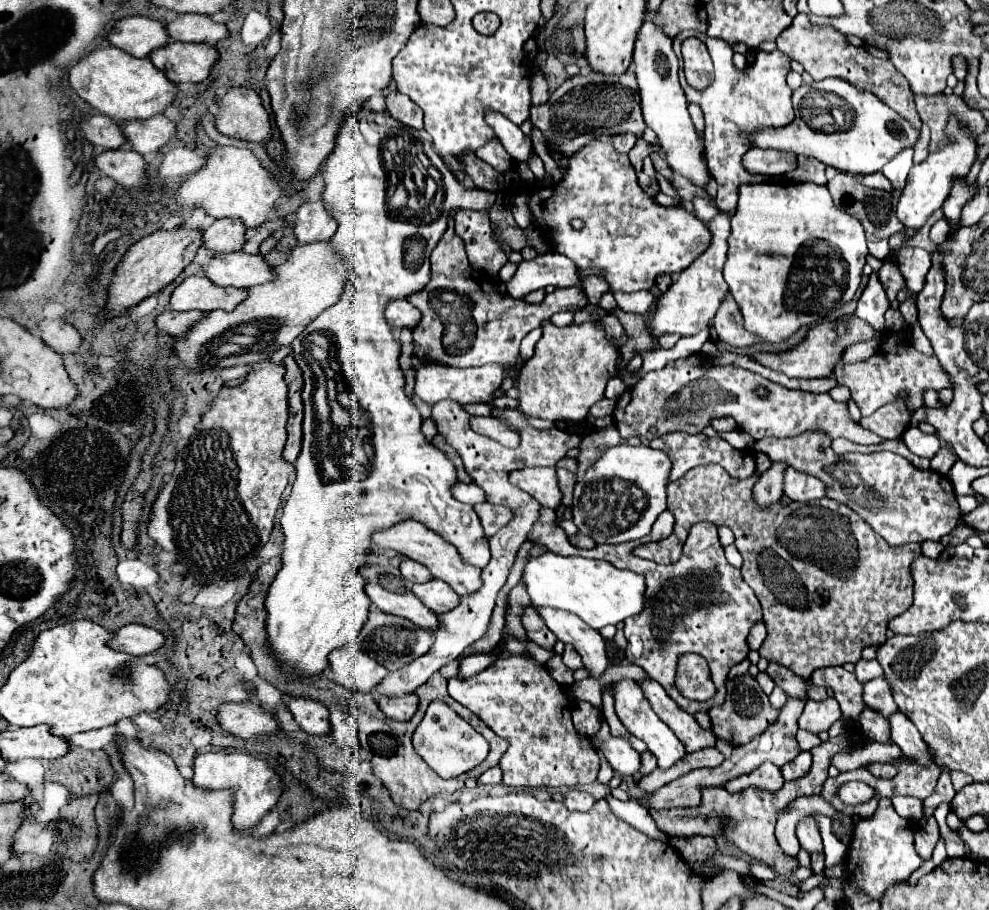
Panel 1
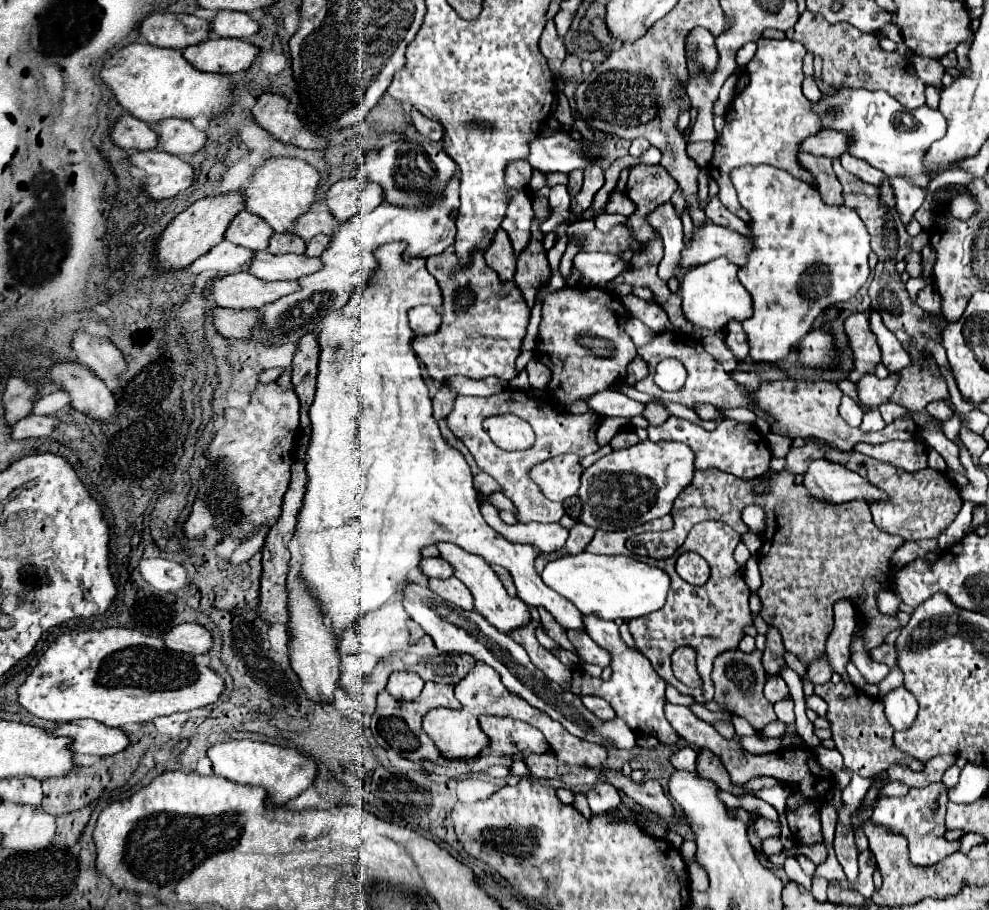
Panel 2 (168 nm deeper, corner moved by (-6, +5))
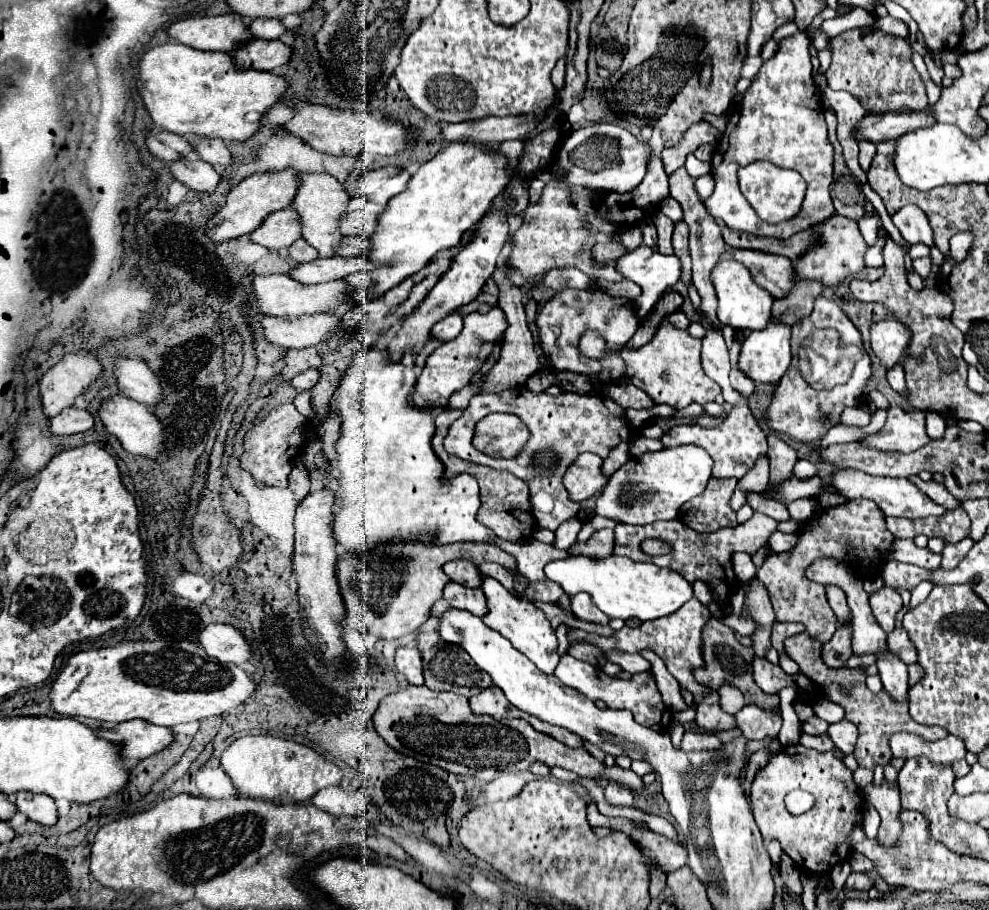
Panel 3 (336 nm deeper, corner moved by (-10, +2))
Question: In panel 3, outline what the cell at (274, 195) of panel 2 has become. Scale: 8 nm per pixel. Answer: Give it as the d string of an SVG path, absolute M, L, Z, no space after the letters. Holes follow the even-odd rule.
M303 173L301 175L301 189L297 191L297 197L291 207L301 215L303 239L309 241L309 245L313 245L319 251L319 257L331 257L335 247L341 243L343 235L339 231L339 221L347 213L349 201L351 201L351 195L333 175L329 173Z

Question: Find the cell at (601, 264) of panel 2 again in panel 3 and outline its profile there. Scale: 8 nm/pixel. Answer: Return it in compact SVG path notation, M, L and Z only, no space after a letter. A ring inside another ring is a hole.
M639 247L619 259L619 271L643 287L643 297L634 301L640 320L647 318L665 289L673 287L681 277L681 261L677 255L661 255L651 247Z

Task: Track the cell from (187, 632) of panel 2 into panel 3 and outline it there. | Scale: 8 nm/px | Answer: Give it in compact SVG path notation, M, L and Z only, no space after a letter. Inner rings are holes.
M209 625L199 635L199 645L223 663L247 663L253 657L251 641L233 625Z

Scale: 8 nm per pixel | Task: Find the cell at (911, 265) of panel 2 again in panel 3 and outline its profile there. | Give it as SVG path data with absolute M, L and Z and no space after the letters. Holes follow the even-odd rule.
M917 258L912 261L912 267L925 280L931 272L931 259Z

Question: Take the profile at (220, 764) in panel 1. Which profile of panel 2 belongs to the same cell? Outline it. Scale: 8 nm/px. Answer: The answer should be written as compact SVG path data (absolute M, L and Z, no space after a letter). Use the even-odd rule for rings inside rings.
M227 740L221 744L215 744L207 750L207 756L213 764L213 772L217 776L223 776L227 780L235 780L249 786L263 786L267 792L267 802L273 808L283 806L291 798L299 796L303 790L307 790L317 774L317 764L297 750L281 748L267 742L253 742L253 740Z

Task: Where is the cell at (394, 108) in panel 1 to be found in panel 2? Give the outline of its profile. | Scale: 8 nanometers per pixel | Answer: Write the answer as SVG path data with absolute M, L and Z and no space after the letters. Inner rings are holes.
M415 108L409 110L409 118L411 118L411 124L417 128L417 132L421 132L423 136L427 136L427 138L431 138L431 140L435 140L435 142L441 140L441 134L443 134L441 124L433 122L433 120L429 120L429 118L425 118L425 116L421 116L421 112L415 110Z

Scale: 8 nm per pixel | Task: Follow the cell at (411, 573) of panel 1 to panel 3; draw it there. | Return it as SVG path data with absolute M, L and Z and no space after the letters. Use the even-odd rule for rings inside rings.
M459 559L459 561L449 561L443 565L443 571L457 583L465 585L465 587L473 587L479 589L483 583L483 573L479 571L479 567L471 561Z

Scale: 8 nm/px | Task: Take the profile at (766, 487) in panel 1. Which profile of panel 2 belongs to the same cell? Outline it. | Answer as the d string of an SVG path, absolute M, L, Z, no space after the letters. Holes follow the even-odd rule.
M805 444L801 448L791 448L789 454L785 456L785 470L791 474L805 474L809 462L813 458L823 458L821 448L817 444Z

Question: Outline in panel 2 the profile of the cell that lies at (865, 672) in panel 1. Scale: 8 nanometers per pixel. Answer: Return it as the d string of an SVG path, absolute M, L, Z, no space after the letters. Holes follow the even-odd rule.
M881 644L879 648L873 648L873 650L869 650L869 654L871 654L871 660L875 660L875 662L883 662L883 664L887 664L889 668L893 668L893 666L895 666L895 660L897 660L895 646Z

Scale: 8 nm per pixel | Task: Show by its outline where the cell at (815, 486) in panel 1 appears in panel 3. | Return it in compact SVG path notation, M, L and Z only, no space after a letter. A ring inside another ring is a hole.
M841 469L841 471L833 473L833 485L841 491L841 495L845 495L849 499L863 497L863 499L875 501L877 507L887 517L909 517L909 519L929 517L929 515L939 517L941 513L947 511L943 505L937 505L923 491L919 491L919 487L913 485L909 479L901 479L901 477L873 477L873 475L855 471L855 469Z

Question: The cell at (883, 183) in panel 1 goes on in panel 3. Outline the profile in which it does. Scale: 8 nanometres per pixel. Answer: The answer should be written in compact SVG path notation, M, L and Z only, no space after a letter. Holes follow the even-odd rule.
M861 139L859 141L859 149L861 149L859 151L859 163L867 171L869 165L871 165L871 161L873 161L873 157L875 157L875 143L871 143L867 139Z

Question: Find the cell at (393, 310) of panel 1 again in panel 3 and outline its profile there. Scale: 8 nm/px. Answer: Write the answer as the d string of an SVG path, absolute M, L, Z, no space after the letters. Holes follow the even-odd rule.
M451 313L433 327L433 337L439 341L451 341L461 333L461 329L463 329L463 315Z

